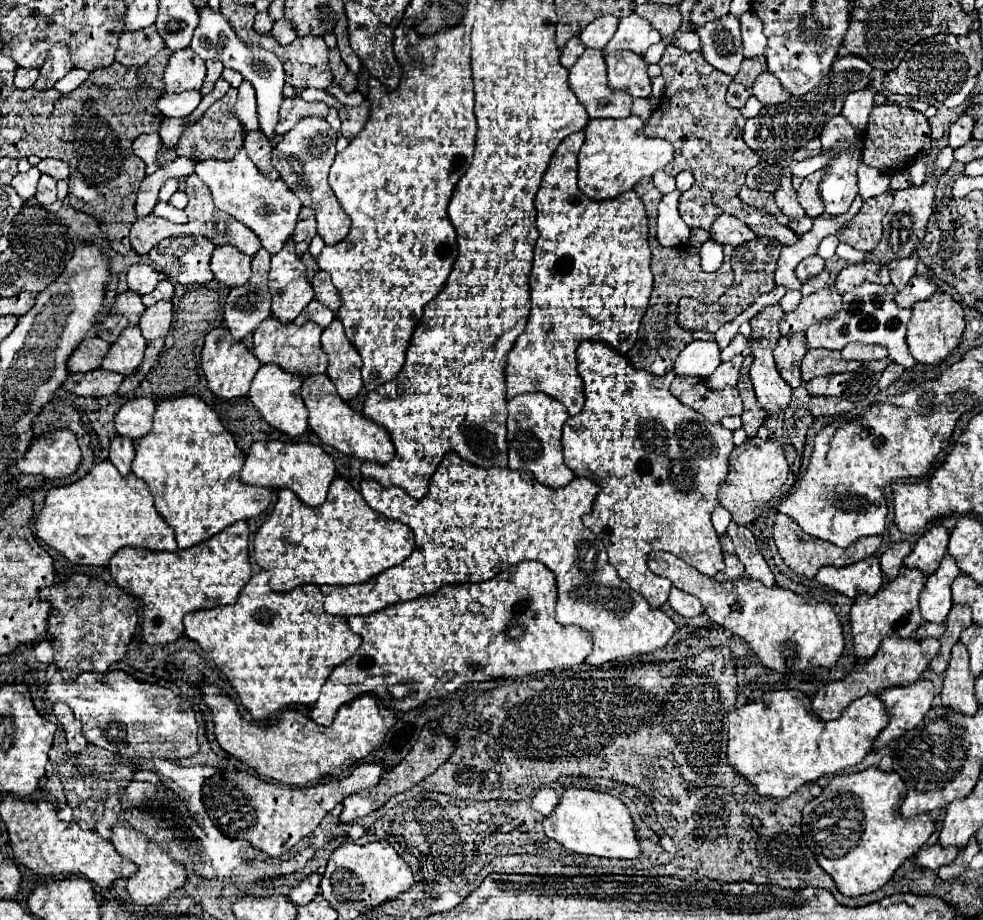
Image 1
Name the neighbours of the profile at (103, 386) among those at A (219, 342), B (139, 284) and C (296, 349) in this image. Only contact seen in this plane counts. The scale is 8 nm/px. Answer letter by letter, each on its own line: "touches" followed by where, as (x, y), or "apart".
A: apart
B: apart
C: apart

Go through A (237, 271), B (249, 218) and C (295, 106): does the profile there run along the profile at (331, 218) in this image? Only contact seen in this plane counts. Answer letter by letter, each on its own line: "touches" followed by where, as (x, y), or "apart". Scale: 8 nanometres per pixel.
A: apart
B: touches (291, 190)
C: touches (298, 121)

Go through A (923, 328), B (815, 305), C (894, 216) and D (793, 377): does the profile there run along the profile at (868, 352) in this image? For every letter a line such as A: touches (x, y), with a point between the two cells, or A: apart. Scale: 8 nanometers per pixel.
A: apart
B: apart
C: apart
D: apart

